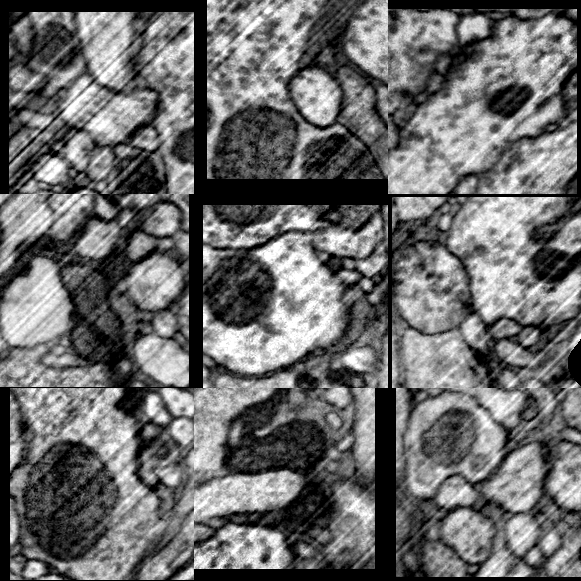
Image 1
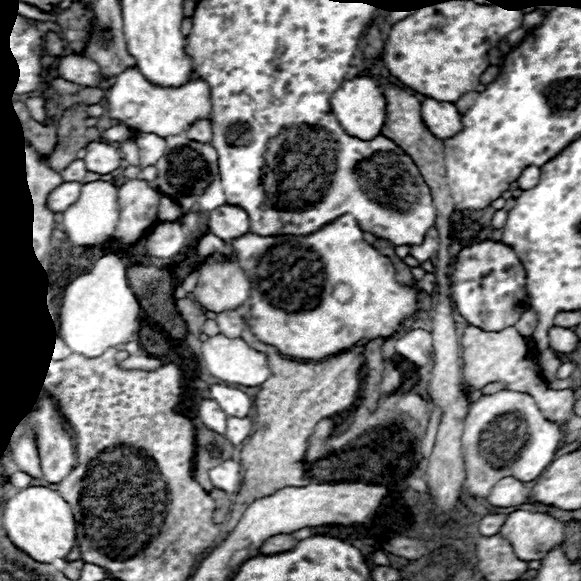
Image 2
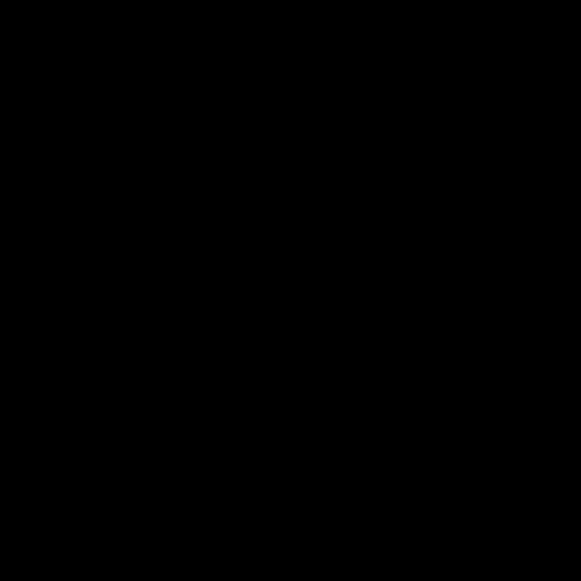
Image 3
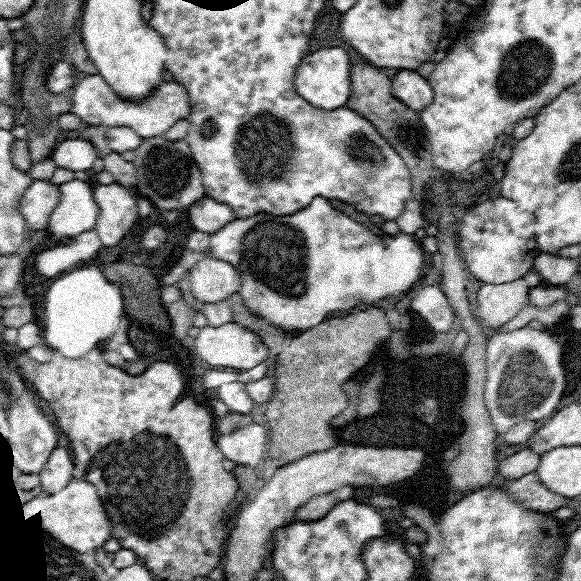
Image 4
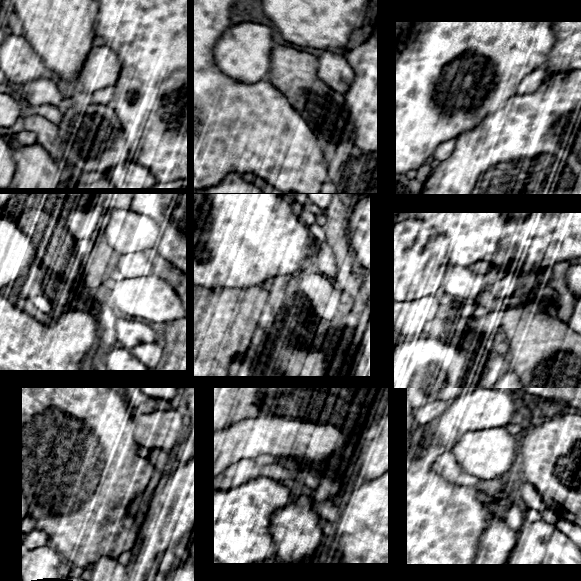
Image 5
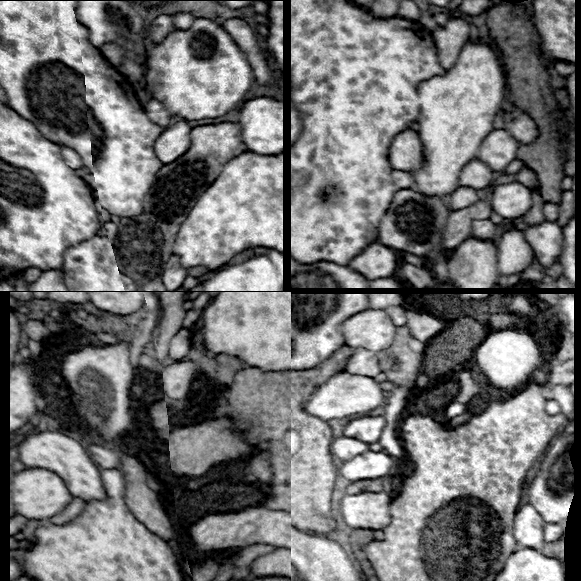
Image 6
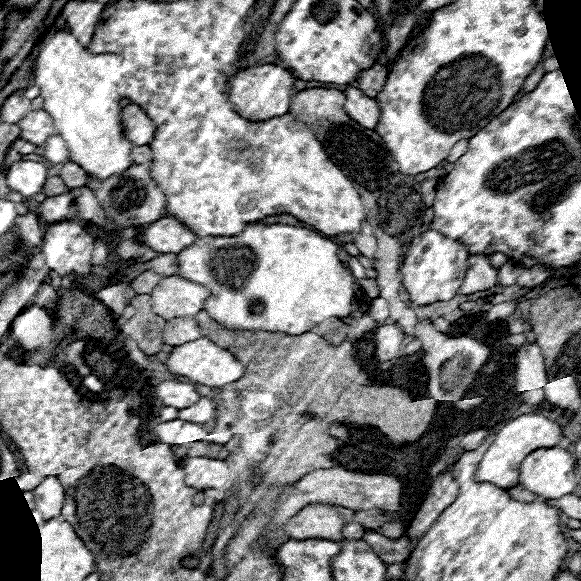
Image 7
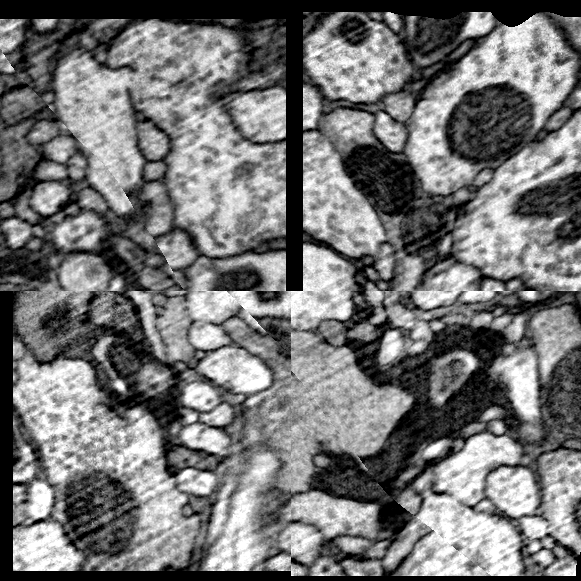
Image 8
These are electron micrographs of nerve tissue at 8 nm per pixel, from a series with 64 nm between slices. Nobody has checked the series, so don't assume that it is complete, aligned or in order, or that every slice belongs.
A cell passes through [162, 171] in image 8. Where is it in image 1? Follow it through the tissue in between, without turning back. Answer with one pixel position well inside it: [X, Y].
[147, 139]

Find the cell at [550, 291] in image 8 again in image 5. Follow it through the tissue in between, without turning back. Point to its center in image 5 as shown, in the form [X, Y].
[510, 285]

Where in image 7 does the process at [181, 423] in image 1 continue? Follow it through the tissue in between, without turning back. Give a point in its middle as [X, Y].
[202, 413]

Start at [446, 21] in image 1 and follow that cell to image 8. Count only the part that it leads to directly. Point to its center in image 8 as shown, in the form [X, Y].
[350, 58]

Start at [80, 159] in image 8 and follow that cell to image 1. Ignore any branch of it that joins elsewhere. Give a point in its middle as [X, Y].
[101, 162]

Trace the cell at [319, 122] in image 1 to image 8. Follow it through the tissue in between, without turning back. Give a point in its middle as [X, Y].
[266, 115]

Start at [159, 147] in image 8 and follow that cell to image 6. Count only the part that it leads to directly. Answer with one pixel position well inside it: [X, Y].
[405, 153]

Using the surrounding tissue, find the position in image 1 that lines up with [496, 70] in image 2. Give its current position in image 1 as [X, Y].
[435, 81]

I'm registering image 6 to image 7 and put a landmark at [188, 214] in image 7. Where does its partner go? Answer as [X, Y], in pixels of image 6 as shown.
[351, 241]

